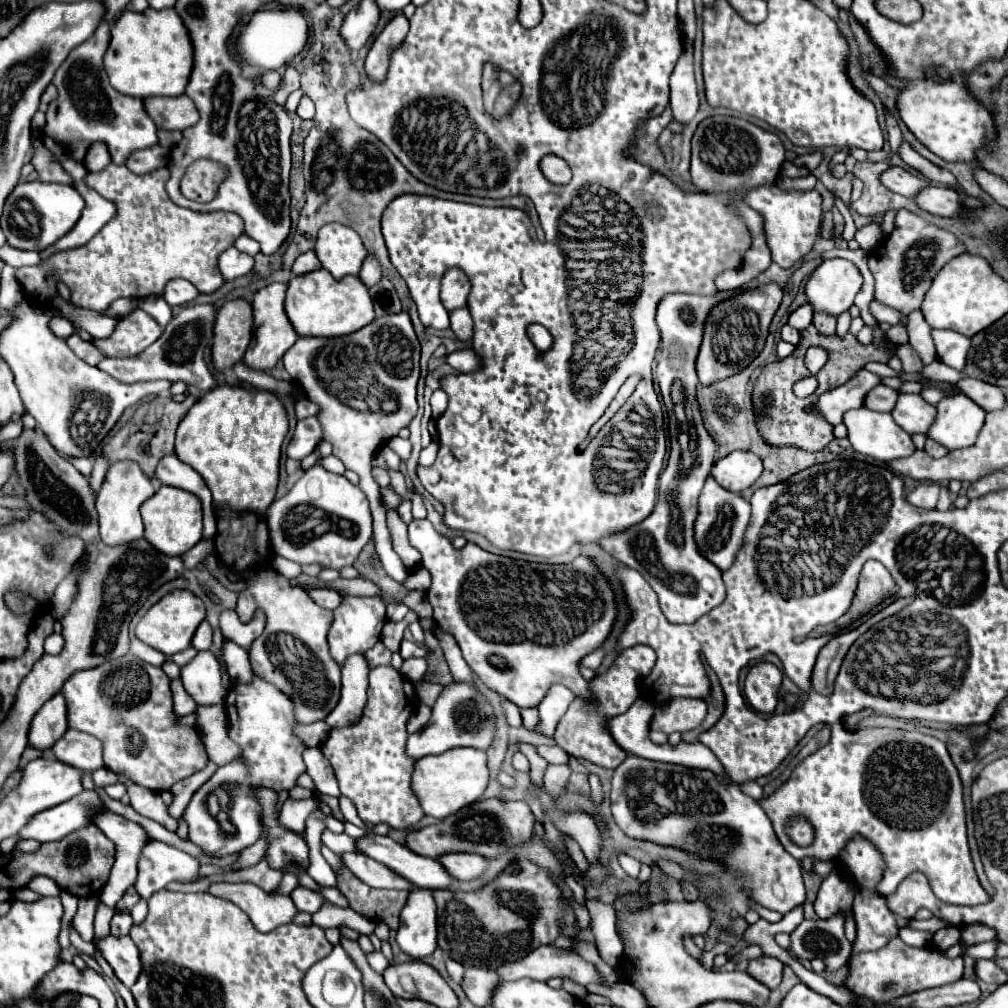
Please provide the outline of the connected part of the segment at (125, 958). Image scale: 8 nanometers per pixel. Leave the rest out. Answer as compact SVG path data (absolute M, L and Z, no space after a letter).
M106 936L96 942L100 954L104 960L112 966L116 978L126 986L132 988L132 984L138 978L138 970L142 970L142 964L138 962L138 948L134 946L130 936Z

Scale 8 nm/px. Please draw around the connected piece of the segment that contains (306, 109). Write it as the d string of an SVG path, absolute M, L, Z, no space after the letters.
M302 96L300 104L298 104L298 110L296 110L296 114L298 114L300 118L304 118L304 120L310 120L310 118L314 118L314 102L312 102L308 96Z

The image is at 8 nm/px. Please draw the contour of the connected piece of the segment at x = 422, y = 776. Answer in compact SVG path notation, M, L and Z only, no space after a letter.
M454 748L440 756L426 756L416 762L414 772L414 792L418 794L420 806L428 816L446 818L456 814L460 808L478 802L488 786L490 770L488 770L488 756L484 750L470 750L470 748Z

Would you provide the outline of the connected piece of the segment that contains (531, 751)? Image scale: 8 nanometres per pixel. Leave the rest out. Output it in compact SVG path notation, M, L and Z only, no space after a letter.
M520 744L520 750L526 754L530 763L531 784L536 788L541 788L543 786L544 770L546 770L548 762L542 756L538 756L538 752L532 744Z

